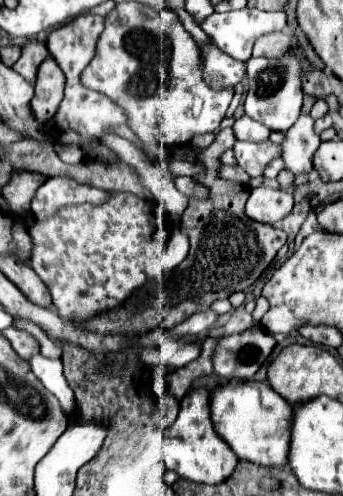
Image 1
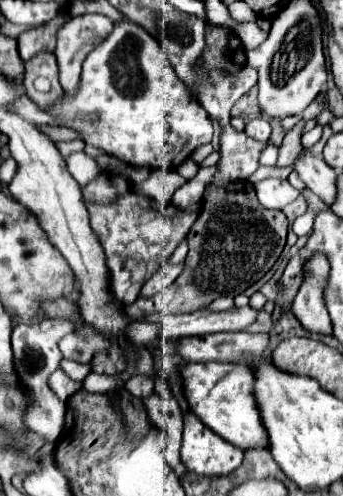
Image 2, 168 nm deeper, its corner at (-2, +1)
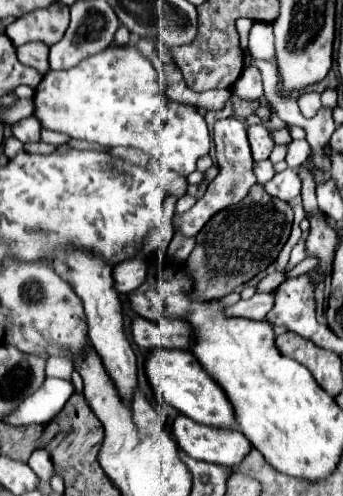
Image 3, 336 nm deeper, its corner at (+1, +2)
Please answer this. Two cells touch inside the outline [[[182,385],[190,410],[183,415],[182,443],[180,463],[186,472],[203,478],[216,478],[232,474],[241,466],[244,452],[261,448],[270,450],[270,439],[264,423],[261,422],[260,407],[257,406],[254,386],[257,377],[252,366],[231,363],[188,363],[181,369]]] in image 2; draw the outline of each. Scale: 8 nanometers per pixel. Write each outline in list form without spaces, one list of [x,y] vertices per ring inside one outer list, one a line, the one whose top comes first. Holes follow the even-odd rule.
[[[188,363],[181,369],[182,385],[190,411],[219,437],[243,452],[261,448],[270,450],[270,439],[261,422],[254,386],[257,377],[252,366],[231,363]]]
[[[186,411],[182,420],[182,443],[180,448],[180,463],[186,467],[186,472],[200,475],[203,478],[216,478],[232,474],[241,466],[244,459],[243,450],[234,447],[225,439],[219,437],[217,433],[211,431],[195,415],[194,411]]]

